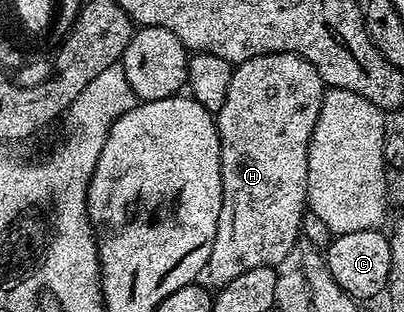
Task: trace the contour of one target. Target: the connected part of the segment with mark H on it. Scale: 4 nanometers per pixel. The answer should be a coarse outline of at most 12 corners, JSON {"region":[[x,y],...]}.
{"region":[[294,53],[233,66],[207,282],[297,250],[325,90]]}

